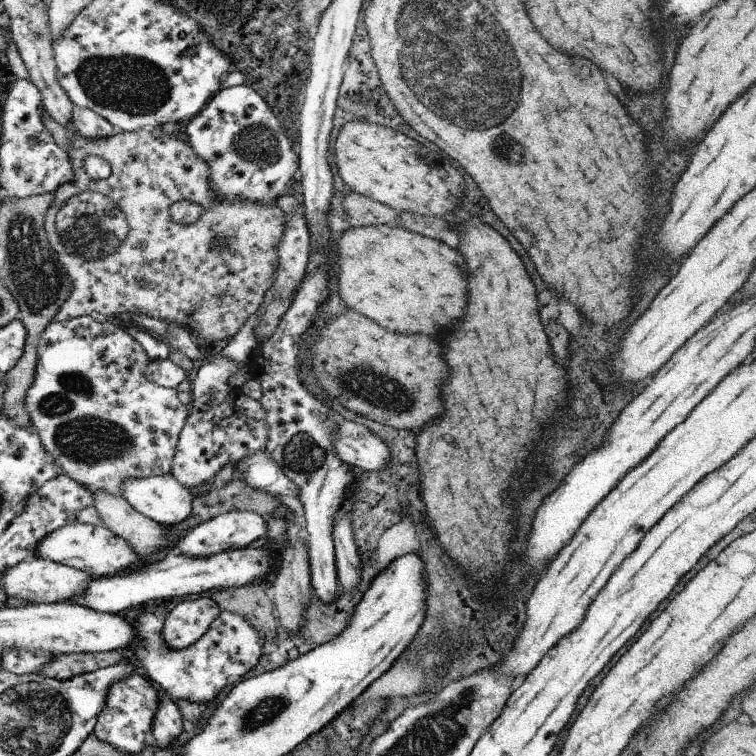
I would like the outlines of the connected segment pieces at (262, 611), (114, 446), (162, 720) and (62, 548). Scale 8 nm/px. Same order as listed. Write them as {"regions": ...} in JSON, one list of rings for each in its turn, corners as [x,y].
{"regions":[[[[262,583],[246,584],[240,588],[220,588],[214,592],[212,600],[218,604],[220,611],[236,612],[242,614],[263,637],[263,641],[275,638],[280,629],[279,621],[275,615],[275,607],[270,593],[263,590]]],[[[90,315],[74,318],[66,322],[52,322],[40,336],[38,349],[37,349],[37,364],[36,374],[34,374],[34,382],[26,392],[26,412],[30,416],[31,425],[36,428],[40,442],[44,446],[44,450],[54,456],[54,462],[60,464],[62,472],[65,476],[70,476],[72,480],[76,480],[78,484],[82,484],[90,492],[108,492],[112,496],[122,495],[122,486],[128,478],[146,478],[146,476],[160,476],[162,474],[169,474],[172,468],[172,458],[178,446],[178,440],[182,428],[189,416],[189,406],[185,406],[178,398],[176,388],[160,387],[150,382],[144,376],[144,370],[150,362],[149,357],[146,355],[144,348],[134,340],[134,336],[130,336],[116,320],[107,319],[105,322],[96,322]]],[[[151,682],[152,686],[159,692],[158,708],[154,714],[150,740],[160,748],[175,747],[175,740],[182,734],[183,721],[180,710],[173,699],[163,692],[160,684]]],[[[77,521],[68,522],[66,526],[56,528],[48,536],[44,536],[44,540],[40,540],[36,548],[36,557],[82,570],[96,579],[123,573],[138,560],[138,554],[130,548],[130,544],[114,535],[110,530],[103,526],[93,526]]]]}

